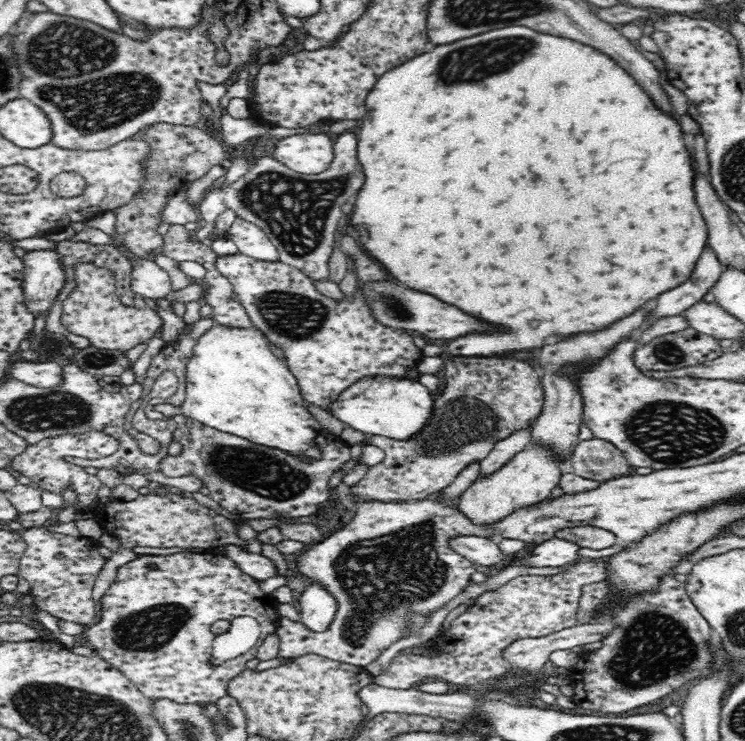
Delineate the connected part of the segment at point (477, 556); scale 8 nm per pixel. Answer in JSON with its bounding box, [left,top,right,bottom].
[451,536,505,567]

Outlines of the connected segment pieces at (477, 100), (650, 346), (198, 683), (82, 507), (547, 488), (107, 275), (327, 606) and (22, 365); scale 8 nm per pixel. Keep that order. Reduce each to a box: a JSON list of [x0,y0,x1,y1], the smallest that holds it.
[[349,26,708,357],[633,327,724,371],[82,551,281,704],[9,430,118,512],[458,444,562,525],[61,263,163,351],[298,582,338,632],[8,361,64,388]]

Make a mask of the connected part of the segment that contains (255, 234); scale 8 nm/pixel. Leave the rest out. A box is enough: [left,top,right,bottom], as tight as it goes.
[225,216,280,262]

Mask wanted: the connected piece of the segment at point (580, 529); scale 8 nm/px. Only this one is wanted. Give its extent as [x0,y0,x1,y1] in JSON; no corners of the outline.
[555,526,616,550]

